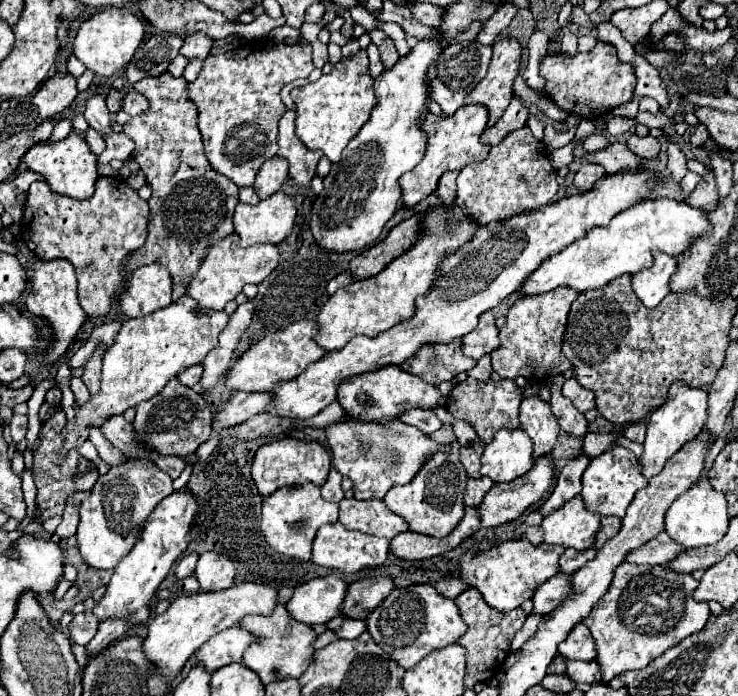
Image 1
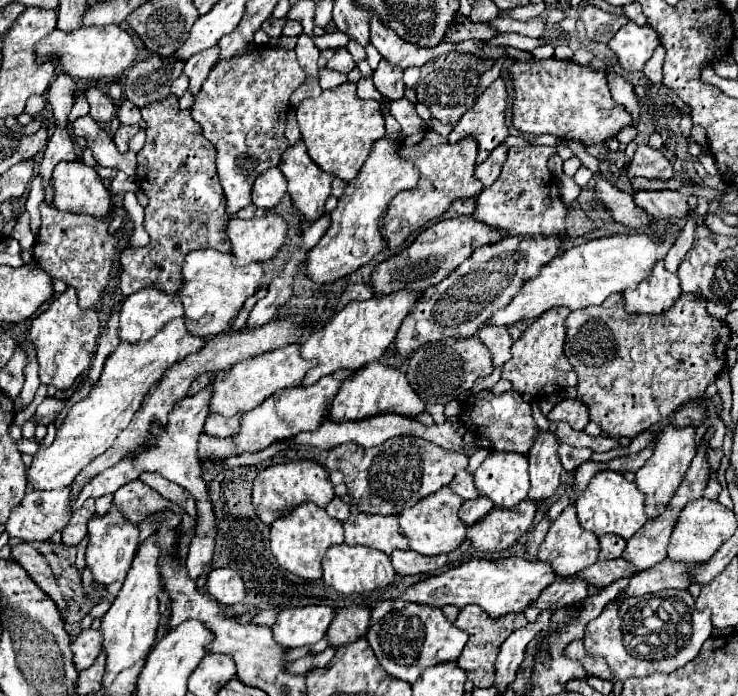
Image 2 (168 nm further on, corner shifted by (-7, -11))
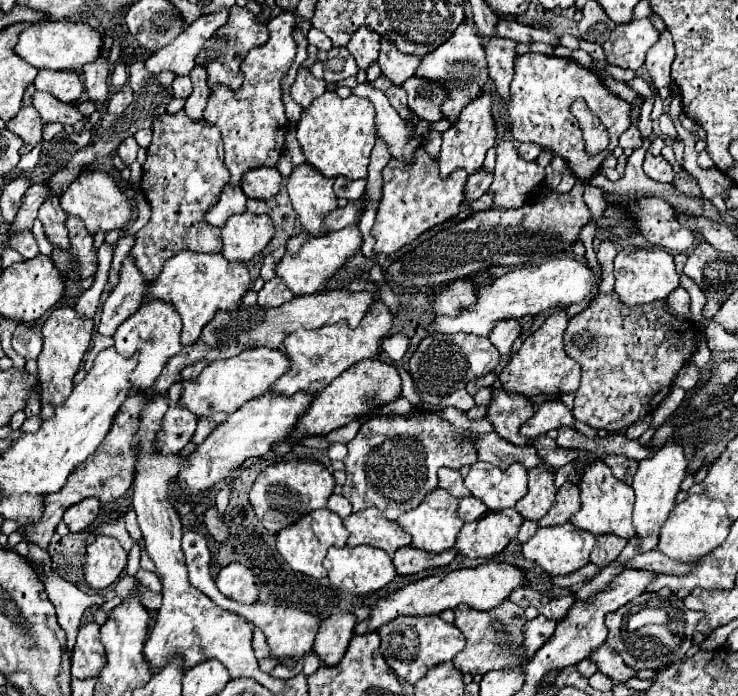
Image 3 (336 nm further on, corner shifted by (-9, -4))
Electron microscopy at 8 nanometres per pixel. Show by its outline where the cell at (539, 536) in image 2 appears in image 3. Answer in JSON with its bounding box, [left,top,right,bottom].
[518,520,538,544]

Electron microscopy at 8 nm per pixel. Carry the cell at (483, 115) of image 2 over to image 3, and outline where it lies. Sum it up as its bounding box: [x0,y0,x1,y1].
[440,92,496,178]

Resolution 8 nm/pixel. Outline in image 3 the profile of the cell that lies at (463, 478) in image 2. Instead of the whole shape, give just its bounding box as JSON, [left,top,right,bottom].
[438,468,470,498]

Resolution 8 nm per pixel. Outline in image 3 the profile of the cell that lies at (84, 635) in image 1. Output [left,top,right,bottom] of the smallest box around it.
[72,624,106,678]

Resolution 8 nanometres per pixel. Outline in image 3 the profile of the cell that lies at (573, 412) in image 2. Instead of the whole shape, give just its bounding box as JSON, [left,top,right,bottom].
[520,400,574,440]

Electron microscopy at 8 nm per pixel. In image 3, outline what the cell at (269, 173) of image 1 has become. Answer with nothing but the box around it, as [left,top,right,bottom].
[242,166,280,200]

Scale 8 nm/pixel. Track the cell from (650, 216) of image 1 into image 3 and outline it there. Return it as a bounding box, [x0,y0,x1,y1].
[428,258,598,336]

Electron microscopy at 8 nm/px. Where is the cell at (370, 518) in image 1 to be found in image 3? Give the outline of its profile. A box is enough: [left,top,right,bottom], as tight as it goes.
[344,508,410,556]

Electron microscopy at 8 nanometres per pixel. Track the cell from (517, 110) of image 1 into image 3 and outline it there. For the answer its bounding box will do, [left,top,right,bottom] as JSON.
[464,170,492,202]

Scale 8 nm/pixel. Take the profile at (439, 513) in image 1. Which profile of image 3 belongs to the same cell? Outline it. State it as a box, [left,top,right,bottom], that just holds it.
[396,488,462,552]

